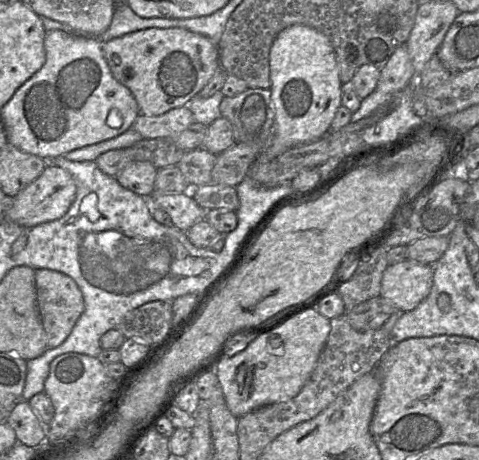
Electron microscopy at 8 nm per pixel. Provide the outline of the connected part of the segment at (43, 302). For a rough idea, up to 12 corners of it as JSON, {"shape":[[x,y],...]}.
{"shape":[[35,270],[47,349],[61,345],[84,312],[76,282]]}

